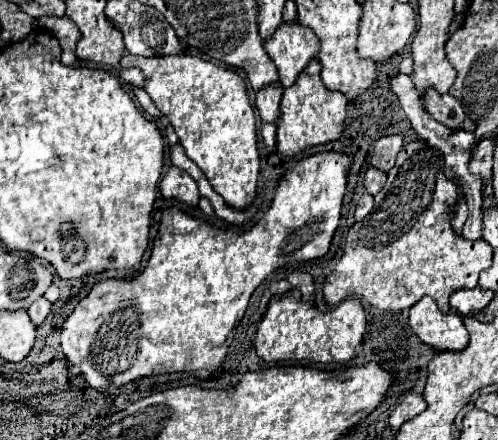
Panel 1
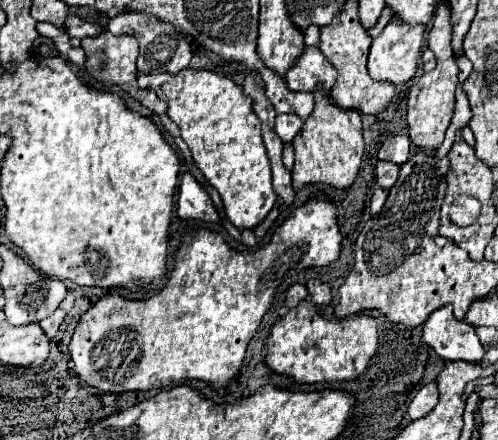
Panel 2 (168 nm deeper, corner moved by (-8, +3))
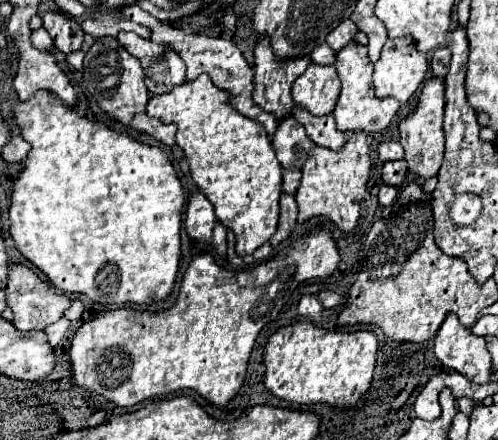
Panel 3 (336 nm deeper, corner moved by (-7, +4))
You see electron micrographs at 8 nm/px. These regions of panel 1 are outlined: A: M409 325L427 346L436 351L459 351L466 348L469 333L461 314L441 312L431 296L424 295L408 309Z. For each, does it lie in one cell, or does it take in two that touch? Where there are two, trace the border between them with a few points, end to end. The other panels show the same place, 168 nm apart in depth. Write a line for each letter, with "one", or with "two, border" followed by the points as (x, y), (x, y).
A: one

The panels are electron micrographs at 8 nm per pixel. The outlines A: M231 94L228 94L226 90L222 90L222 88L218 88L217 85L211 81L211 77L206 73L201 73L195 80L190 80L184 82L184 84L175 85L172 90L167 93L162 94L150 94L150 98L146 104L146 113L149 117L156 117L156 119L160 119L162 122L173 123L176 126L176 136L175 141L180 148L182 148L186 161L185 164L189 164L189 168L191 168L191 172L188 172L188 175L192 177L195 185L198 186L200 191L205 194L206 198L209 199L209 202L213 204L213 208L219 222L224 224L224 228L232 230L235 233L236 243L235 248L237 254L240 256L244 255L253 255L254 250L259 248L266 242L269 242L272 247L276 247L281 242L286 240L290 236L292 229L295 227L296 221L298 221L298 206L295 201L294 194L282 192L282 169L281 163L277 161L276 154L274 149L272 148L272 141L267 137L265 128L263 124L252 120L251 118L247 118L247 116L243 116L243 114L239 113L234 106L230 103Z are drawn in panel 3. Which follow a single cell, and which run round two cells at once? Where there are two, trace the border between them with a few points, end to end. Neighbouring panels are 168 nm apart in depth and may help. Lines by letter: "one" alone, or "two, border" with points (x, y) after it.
A: two, border (282, 192), (279, 195), (279, 213), (276, 228), (268, 241)

